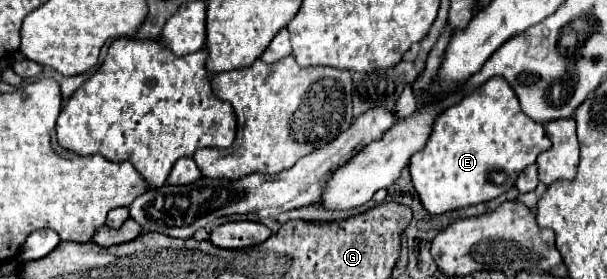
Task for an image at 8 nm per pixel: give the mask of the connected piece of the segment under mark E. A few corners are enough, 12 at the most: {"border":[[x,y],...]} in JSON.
{"border":[[492,78],[408,168],[438,216],[504,194],[548,148]]}

